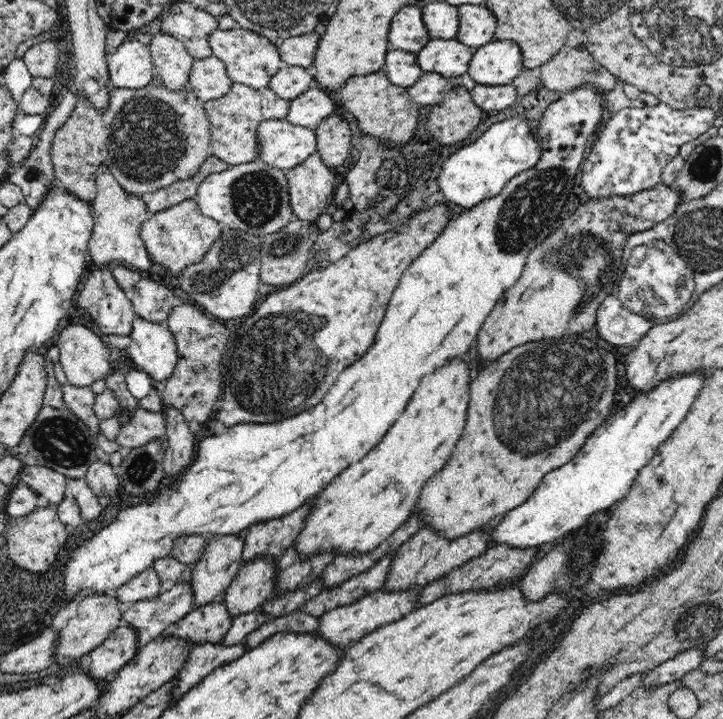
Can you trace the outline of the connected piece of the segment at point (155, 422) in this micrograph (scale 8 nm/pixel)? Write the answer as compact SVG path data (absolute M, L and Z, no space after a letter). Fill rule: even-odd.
M139 407L130 418L125 418L124 424L114 438L123 451L144 446L150 440L162 439L166 433L166 421L163 411L152 412Z

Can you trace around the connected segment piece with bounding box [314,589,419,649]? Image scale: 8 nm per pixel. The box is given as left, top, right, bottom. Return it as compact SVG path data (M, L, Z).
M382 589L372 592L370 596L364 596L356 604L342 606L325 612L318 620L318 626L314 635L322 637L334 647L348 648L352 643L359 641L368 633L374 632L385 624L400 620L408 616L418 605L419 592L385 592Z

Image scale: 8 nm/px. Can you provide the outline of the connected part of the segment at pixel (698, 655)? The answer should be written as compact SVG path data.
M696 647L680 652L666 660L660 666L656 666L651 671L648 671L648 676L644 678L643 684L650 686L658 686L658 684L668 684L674 681L682 680L690 672L698 670L700 662L706 658L704 647Z

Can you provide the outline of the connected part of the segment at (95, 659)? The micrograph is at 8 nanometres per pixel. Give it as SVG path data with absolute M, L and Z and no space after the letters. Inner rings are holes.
M124 624L118 628L116 628L116 630L114 632L112 632L112 634L108 635L108 638L102 643L100 644L100 646L97 646L96 648L94 648L94 650L92 650L92 652L88 652L88 655L90 656L90 668L88 668L88 670L86 670L86 672L84 672L82 669L81 669L81 666L79 667L79 669L82 671L82 674L85 674L85 676L88 676L88 677L92 677L92 679L94 680L104 680L104 679L107 679L109 678L110 676L112 676L113 674L116 674L118 673L128 662L129 660L132 660L132 658L134 658L134 656L138 653L137 650L136 650L136 644L138 644L138 635L136 635L136 631L134 631L134 629L132 629L132 627L126 627Z

